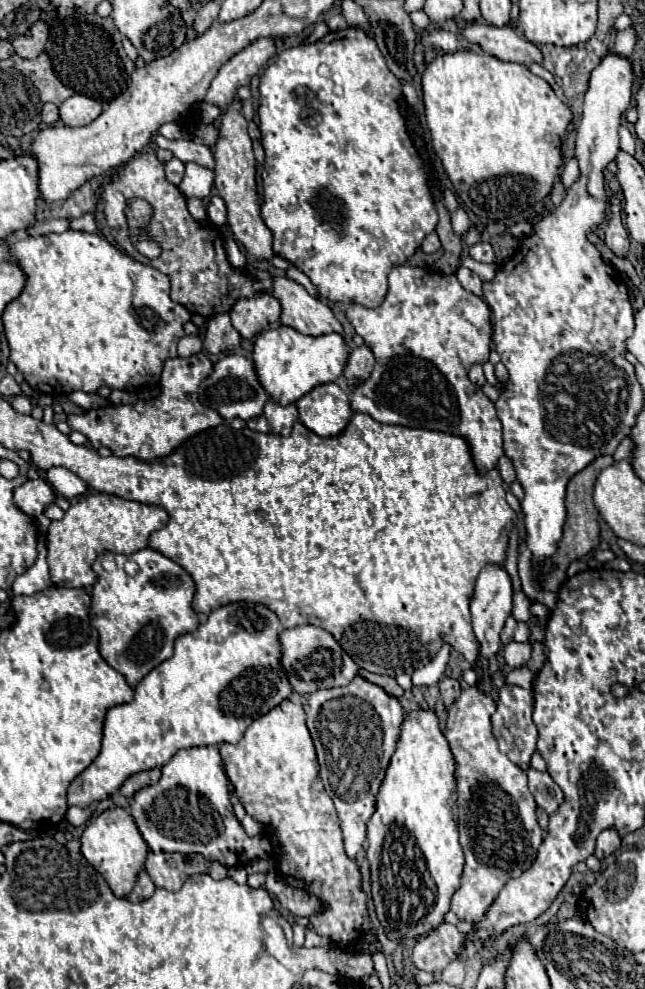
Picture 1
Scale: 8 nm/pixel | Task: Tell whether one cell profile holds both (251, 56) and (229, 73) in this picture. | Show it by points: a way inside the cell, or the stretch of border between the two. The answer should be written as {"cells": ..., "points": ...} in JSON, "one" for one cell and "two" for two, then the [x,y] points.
{"cells":"one","points":[[237,60]]}

